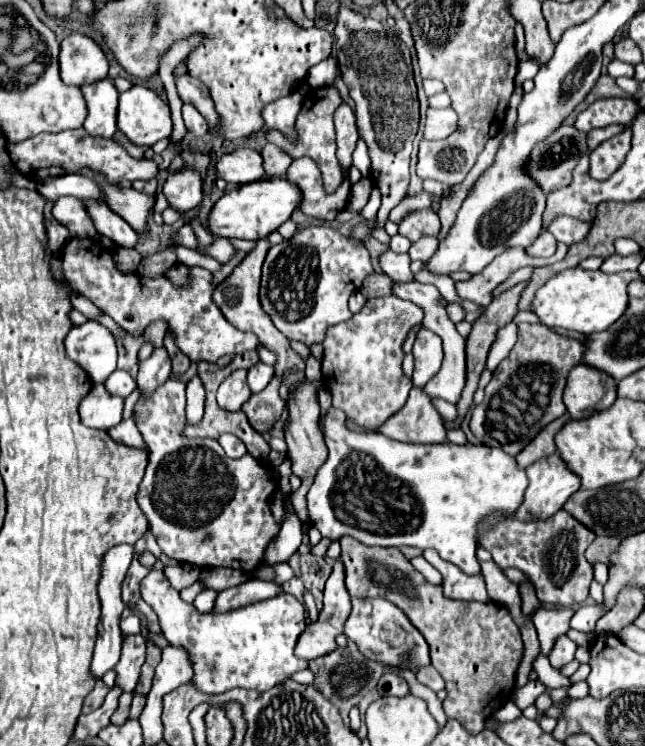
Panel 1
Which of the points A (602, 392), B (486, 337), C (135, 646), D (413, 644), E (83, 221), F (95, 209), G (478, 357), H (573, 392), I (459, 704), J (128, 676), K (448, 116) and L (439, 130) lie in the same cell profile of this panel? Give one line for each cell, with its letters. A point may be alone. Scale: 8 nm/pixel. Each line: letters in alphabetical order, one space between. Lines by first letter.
A H
B G
C J
D
E
F
I
K L

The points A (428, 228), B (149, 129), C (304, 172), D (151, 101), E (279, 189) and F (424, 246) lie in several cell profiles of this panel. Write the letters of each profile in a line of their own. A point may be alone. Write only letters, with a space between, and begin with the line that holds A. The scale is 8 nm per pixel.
A
B D
C
E
F

